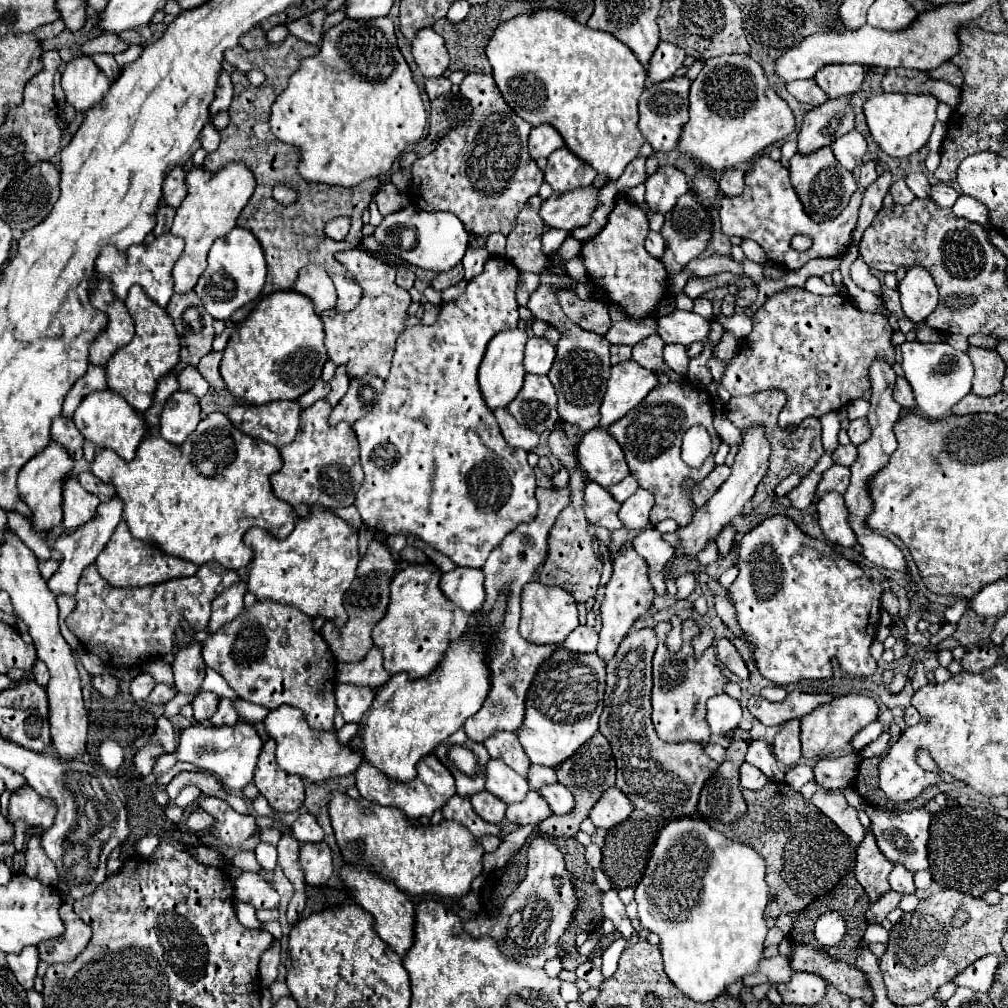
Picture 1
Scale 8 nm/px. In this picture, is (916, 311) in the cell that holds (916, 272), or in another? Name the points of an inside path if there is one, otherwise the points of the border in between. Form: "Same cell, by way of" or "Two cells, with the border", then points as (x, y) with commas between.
Same cell, by way of (913, 306)

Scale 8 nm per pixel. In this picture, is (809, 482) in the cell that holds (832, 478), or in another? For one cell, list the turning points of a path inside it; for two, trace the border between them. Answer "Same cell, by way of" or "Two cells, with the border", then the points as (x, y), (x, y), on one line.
Two cells, with the border (817, 497), (817, 487), (818, 484), (821, 482), (824, 470), (829, 469), (829, 467), (832, 467), (834, 464)

